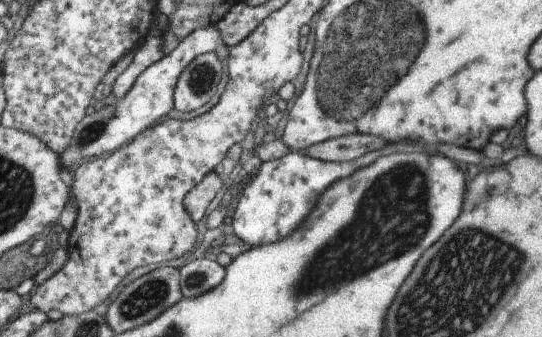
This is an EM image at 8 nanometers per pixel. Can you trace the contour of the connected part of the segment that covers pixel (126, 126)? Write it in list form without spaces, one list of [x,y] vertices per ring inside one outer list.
[[[210,25],[192,32],[174,51],[144,71],[126,97],[116,100],[113,106],[106,106],[93,114],[88,114],[79,123],[71,144],[59,154],[61,167],[72,167],[74,161],[81,161],[83,157],[96,158],[104,153],[112,153],[124,143],[134,141],[144,130],[154,126],[154,123],[160,123],[162,117],[166,117],[175,109],[175,89],[184,70],[200,55],[216,51],[221,42],[222,31],[218,25]]]

